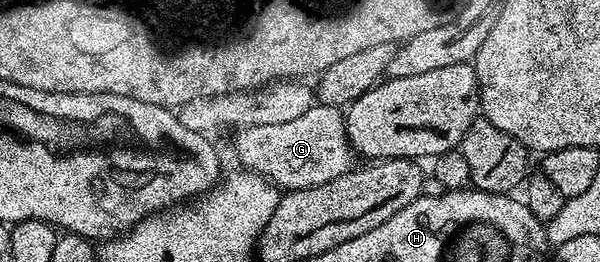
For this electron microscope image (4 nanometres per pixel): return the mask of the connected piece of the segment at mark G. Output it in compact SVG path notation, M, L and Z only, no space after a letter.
M313 103L298 119L287 123L237 128L236 157L249 173L259 173L284 191L309 189L338 179L354 168L346 117L339 108Z

